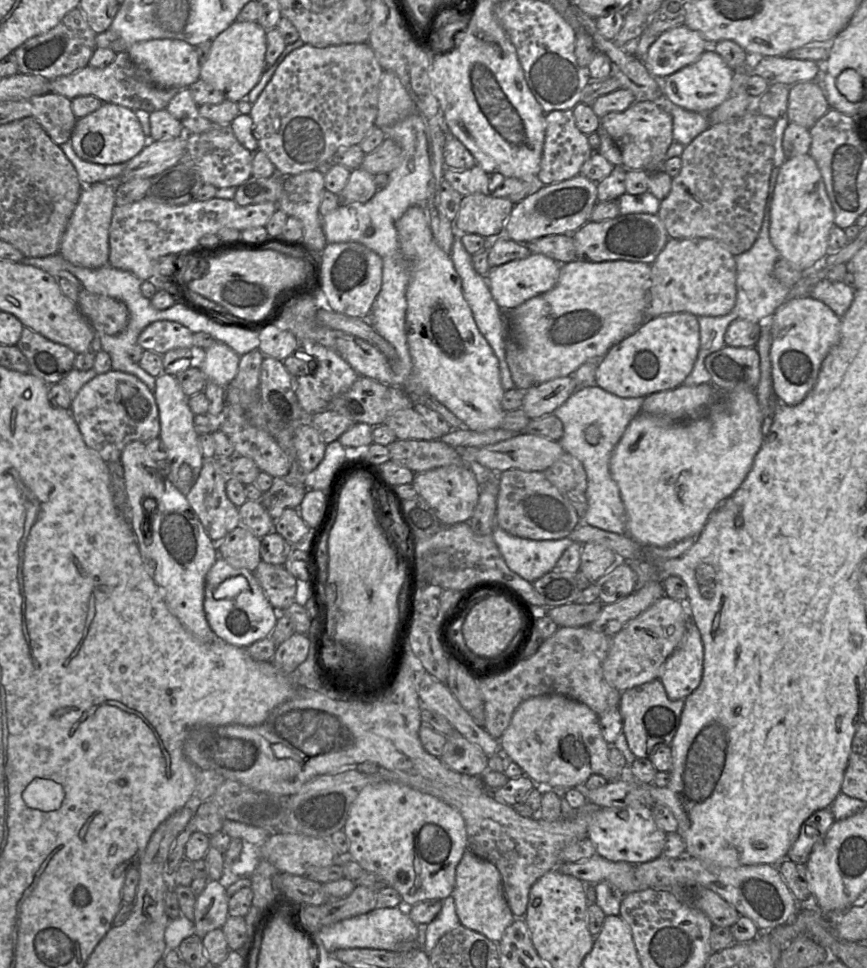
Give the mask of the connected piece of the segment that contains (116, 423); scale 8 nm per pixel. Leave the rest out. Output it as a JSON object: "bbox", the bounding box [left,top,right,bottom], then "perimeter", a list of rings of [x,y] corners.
{"bbox":[69,369,160,463],"perimeter":[[[111,369],[97,374],[73,398],[69,411],[85,444],[107,463],[119,462],[128,443],[146,443],[160,435],[159,410],[153,392],[129,373]]]}

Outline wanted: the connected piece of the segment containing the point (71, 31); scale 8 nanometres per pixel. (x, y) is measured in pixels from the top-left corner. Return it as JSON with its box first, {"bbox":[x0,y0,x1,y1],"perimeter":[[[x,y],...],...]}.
{"bbox":[13,7,97,81],"perimeter":[[[77,7],[68,12],[53,29],[28,39],[13,51],[17,60],[18,73],[42,76],[50,81],[73,74],[89,66],[89,61],[97,48],[96,35],[81,9]]]}

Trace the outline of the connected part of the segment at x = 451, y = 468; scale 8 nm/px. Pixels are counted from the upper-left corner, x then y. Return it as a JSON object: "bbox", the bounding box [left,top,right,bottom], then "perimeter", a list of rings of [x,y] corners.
{"bbox":[413,465,480,526],"perimeter":[[[449,465],[415,473],[413,484],[443,526],[469,522],[478,502],[480,485],[468,465]]]}

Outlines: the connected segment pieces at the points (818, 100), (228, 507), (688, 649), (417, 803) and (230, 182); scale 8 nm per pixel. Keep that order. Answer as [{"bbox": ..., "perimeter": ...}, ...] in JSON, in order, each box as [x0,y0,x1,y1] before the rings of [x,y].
[{"bbox":[789,81,830,129],"perimeter":[[[817,81],[796,83],[789,88],[789,123],[811,129],[830,110],[825,93]]]},{"bbox":[186,458,241,543],"perimeter":[[[205,458],[196,483],[186,494],[189,504],[215,543],[241,525],[239,508],[226,494],[227,478],[215,458]]]},{"bbox":[659,616,703,700],"perimeter":[[[690,616],[679,646],[665,660],[659,680],[671,700],[684,700],[700,684],[703,674],[703,643]]]},{"bbox":[343,783,467,908],"perimeter":[[[401,783],[369,784],[351,804],[343,831],[350,842],[348,856],[366,872],[384,878],[400,894],[405,908],[425,900],[444,900],[452,894],[456,867],[467,849],[465,821],[453,806]]]},{"bbox":[180,125,255,189],"perimeter":[[[214,125],[204,133],[186,134],[186,153],[180,162],[191,162],[200,173],[204,184],[211,184],[217,189],[238,187],[253,176],[252,162],[255,152],[249,151],[237,140],[230,125]]]}]

